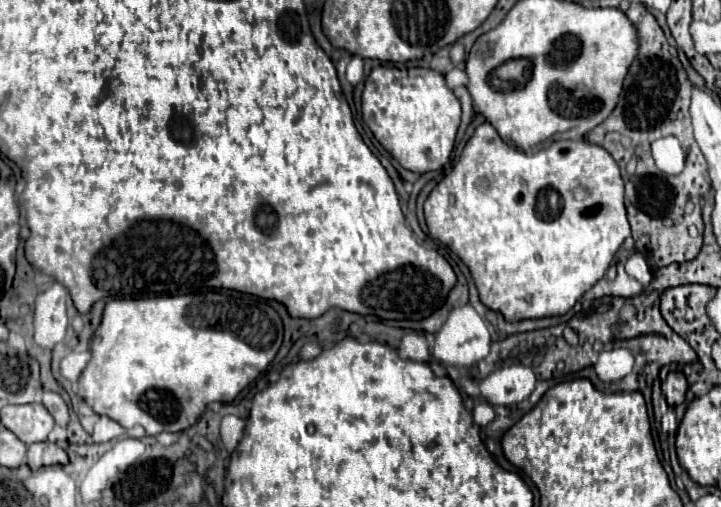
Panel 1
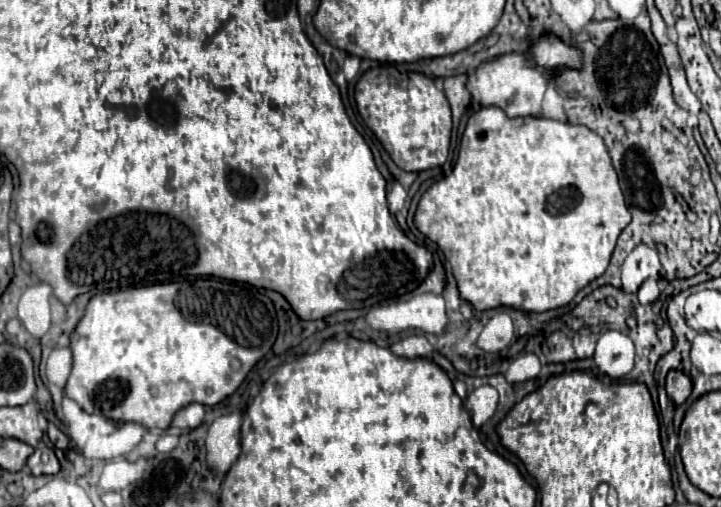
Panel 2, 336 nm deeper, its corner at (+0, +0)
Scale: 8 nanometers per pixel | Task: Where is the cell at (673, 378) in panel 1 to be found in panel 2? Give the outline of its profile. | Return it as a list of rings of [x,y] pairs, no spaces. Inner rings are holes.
[[[670,370],[666,376],[665,390],[675,404],[683,404],[691,394],[693,384],[687,374],[679,370]]]

